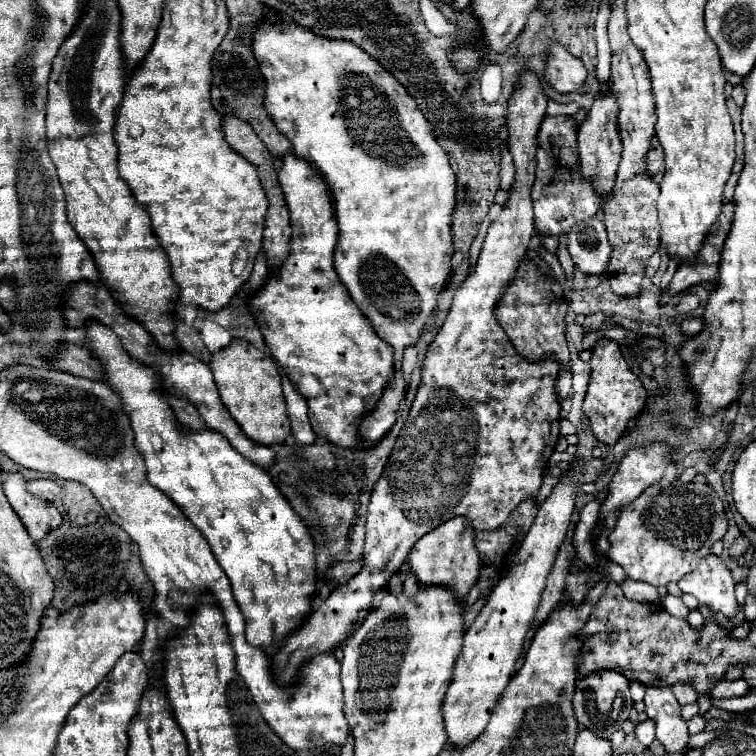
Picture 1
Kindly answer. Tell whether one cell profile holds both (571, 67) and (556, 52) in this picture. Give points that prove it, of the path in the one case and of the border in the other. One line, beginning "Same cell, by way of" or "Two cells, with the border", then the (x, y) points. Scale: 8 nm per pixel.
Same cell, by way of (566, 57)

